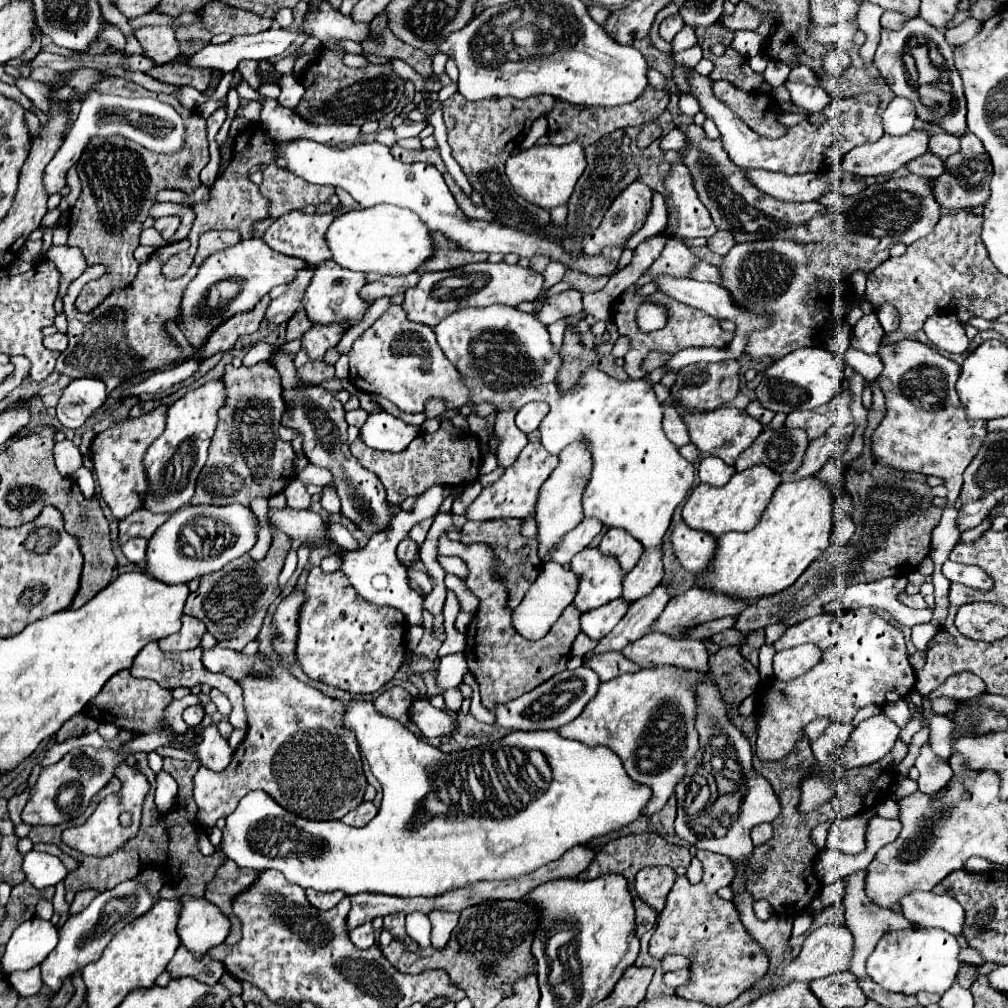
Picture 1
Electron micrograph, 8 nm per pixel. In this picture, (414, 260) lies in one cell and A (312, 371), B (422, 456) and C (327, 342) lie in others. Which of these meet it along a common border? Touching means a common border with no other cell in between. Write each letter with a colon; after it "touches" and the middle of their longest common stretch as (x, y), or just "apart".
A: apart
B: apart
C: apart

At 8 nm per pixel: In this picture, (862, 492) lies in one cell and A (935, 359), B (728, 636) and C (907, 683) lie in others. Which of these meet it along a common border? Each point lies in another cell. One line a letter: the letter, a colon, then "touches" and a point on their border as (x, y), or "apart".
A: touches (874, 431)
B: touches (739, 632)
C: touches (805, 618)

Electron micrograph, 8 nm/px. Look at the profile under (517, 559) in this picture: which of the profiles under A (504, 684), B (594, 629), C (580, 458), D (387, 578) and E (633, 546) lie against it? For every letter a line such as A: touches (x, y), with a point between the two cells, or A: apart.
A: touches (495, 568)
B: apart
C: touches (536, 552)
D: apart
E: apart

